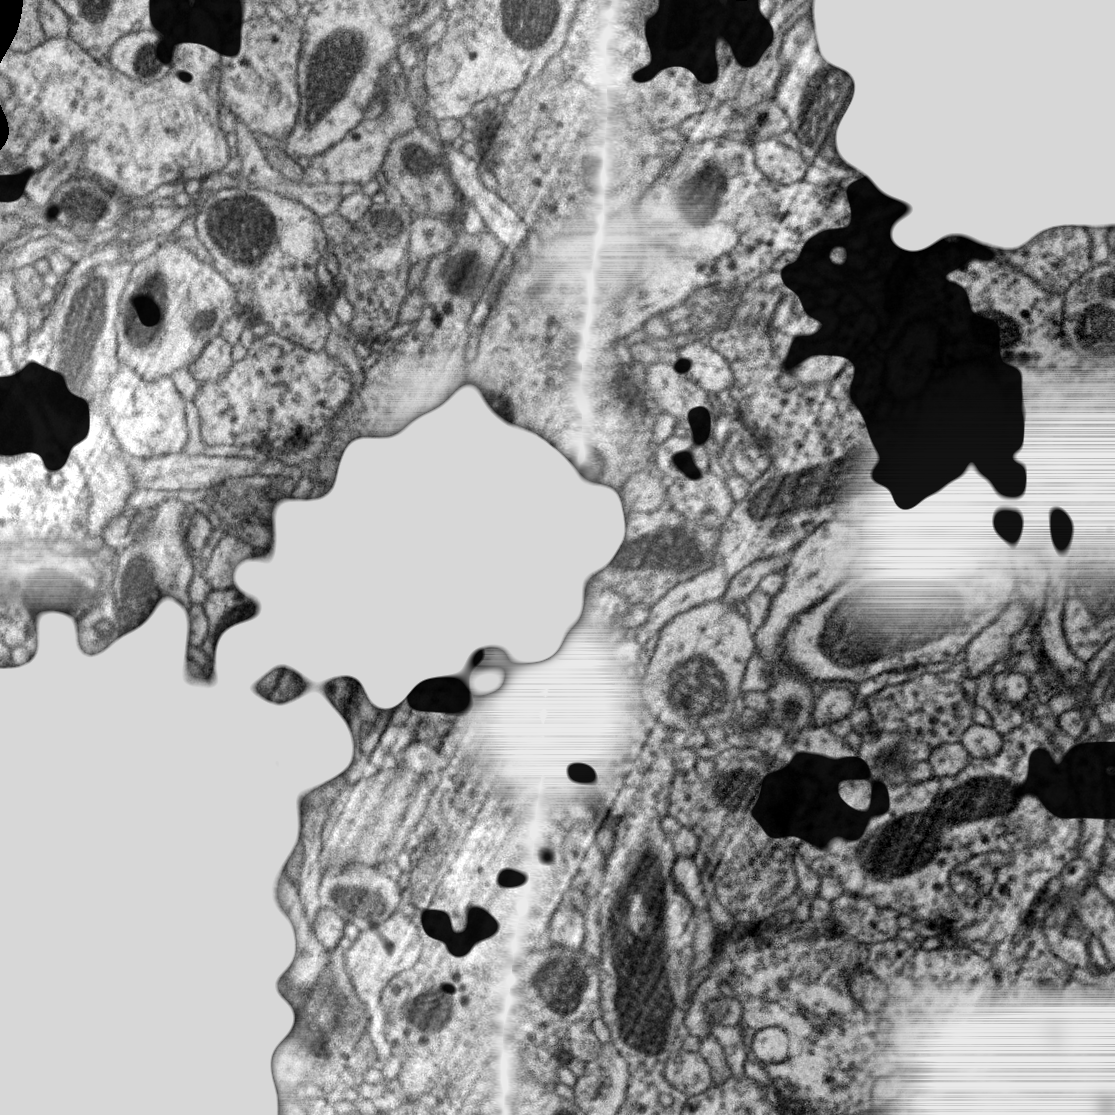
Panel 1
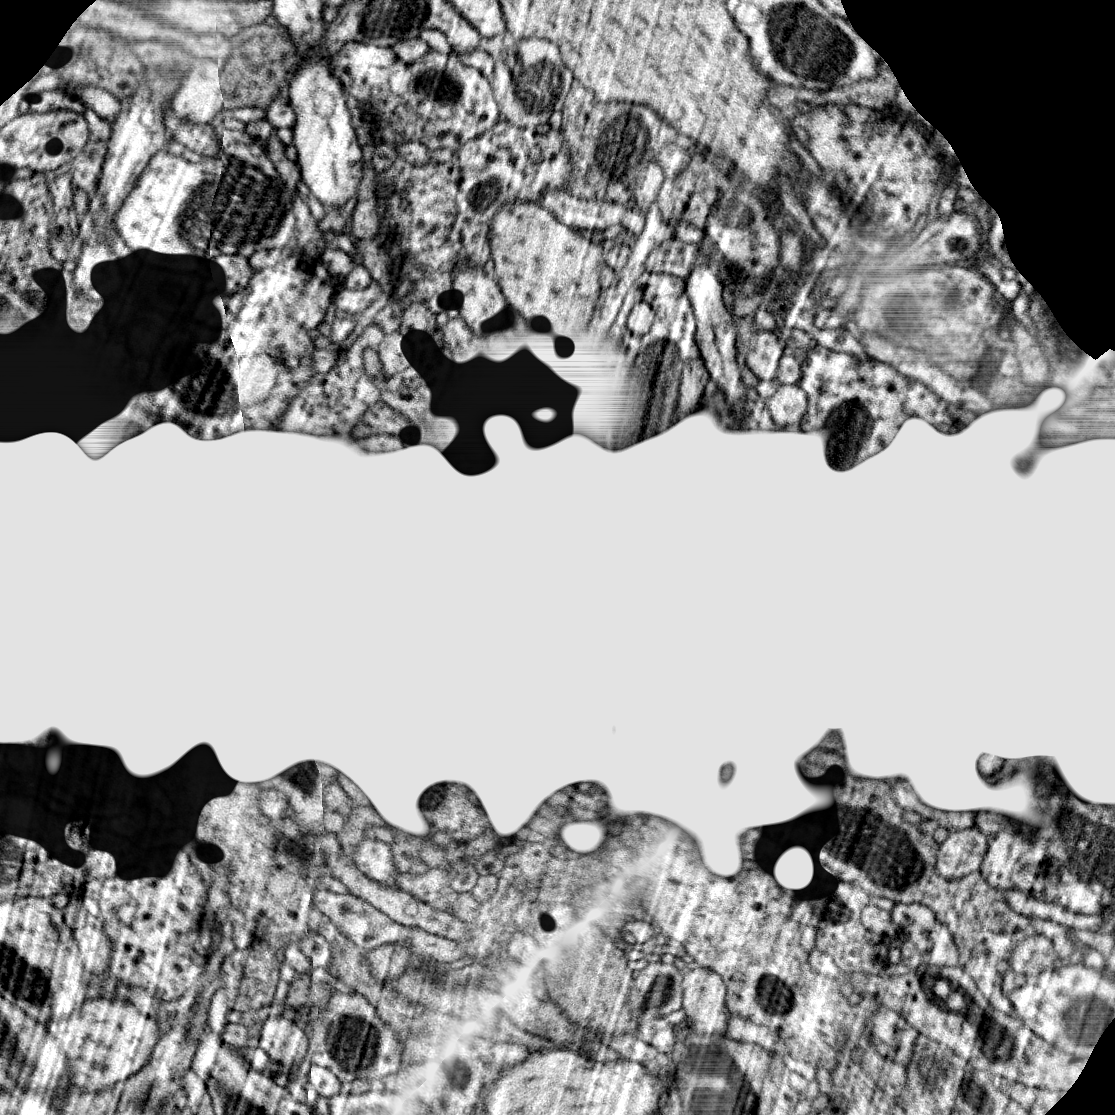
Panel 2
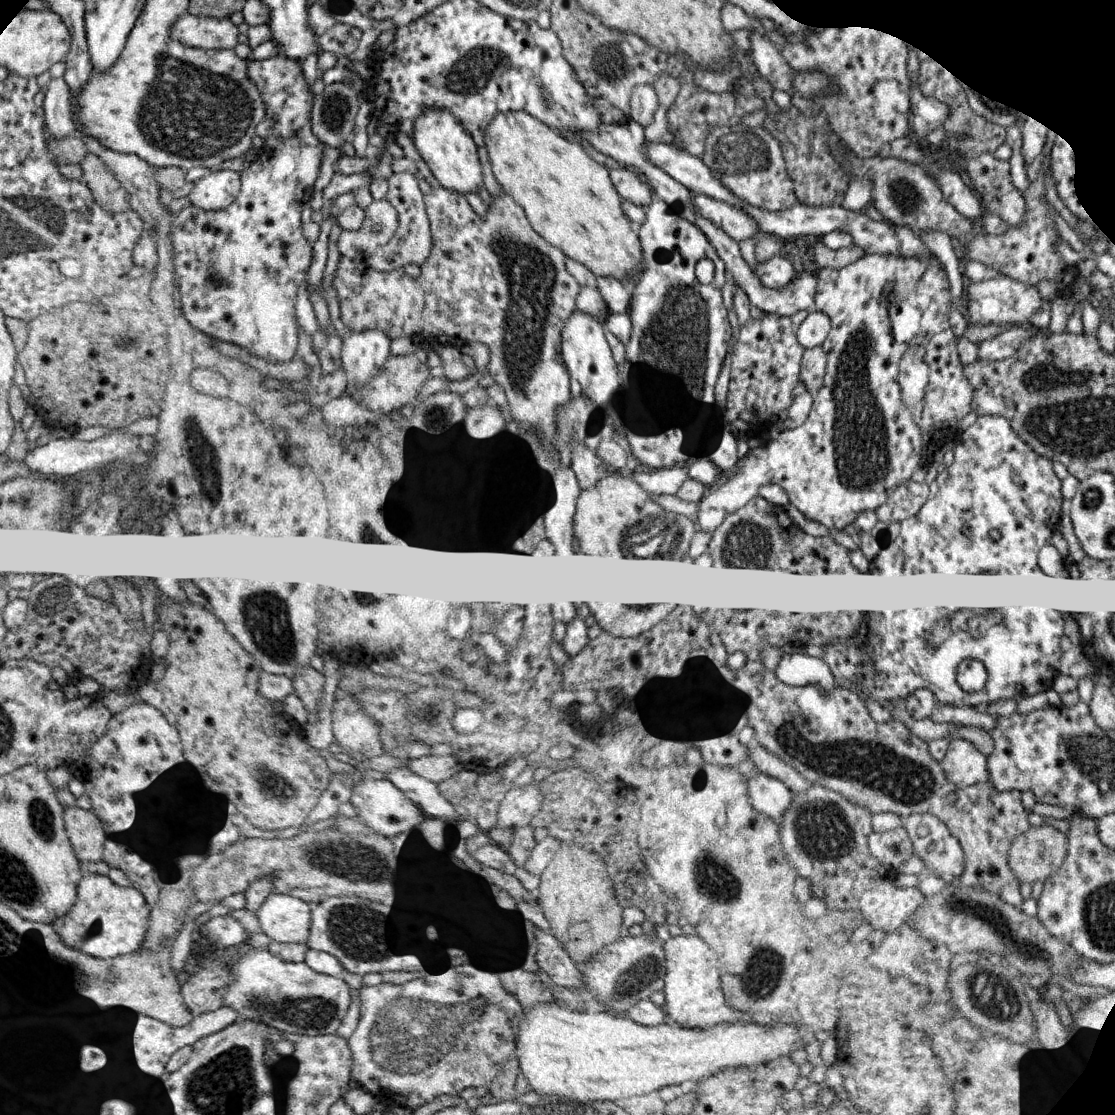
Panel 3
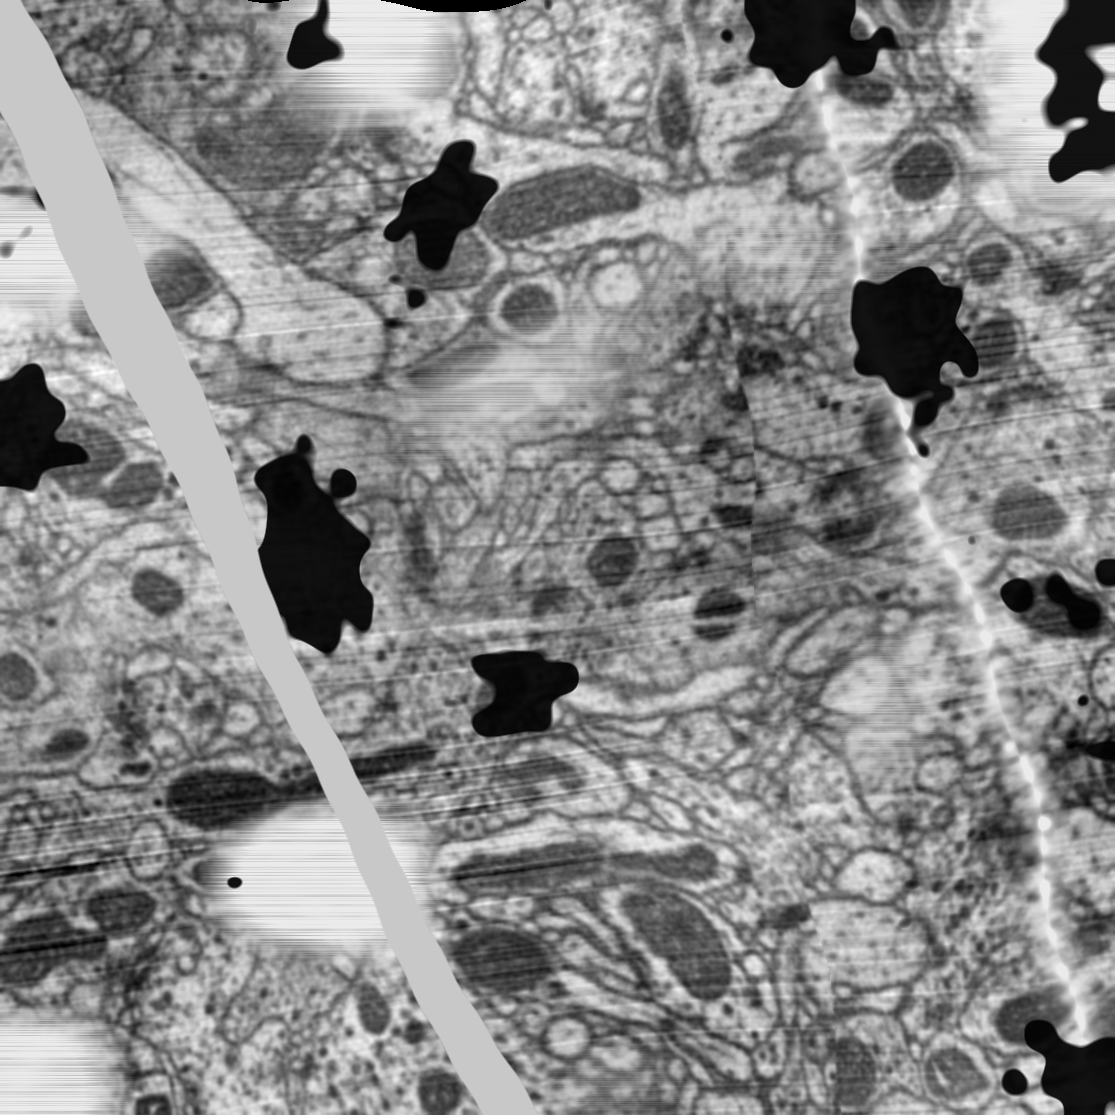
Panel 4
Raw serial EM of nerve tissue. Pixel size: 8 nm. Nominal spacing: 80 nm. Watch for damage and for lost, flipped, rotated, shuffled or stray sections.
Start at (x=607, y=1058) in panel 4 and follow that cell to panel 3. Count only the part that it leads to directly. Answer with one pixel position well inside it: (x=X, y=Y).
(x=779, y=270)

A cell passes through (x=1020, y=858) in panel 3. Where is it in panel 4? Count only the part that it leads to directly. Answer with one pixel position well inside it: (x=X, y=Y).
(x=22, y=843)

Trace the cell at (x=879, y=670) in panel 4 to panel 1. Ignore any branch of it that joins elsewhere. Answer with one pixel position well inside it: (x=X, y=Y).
(x=708, y=368)

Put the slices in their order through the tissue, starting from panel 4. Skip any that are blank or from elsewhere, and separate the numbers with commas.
4, 2, 1, 3

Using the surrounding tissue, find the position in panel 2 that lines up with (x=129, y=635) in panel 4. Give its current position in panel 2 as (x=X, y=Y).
(x=825, y=993)

